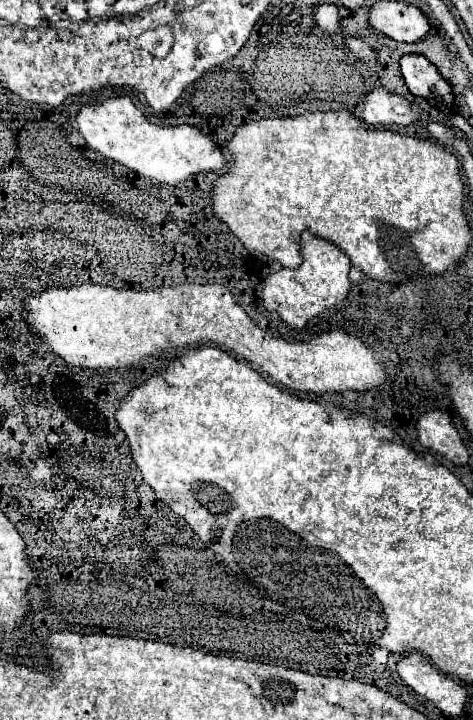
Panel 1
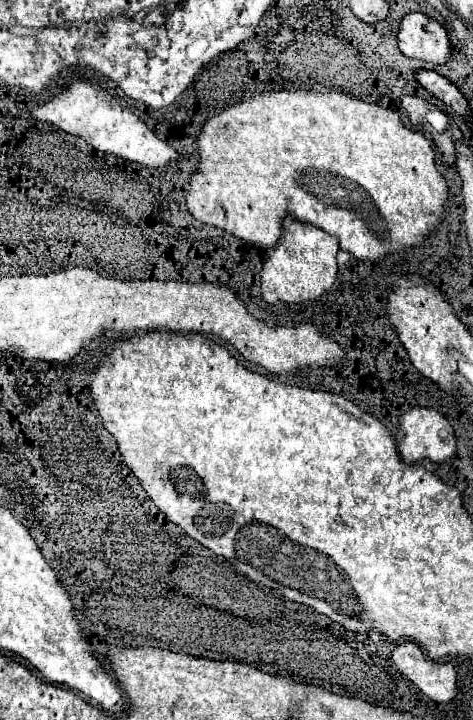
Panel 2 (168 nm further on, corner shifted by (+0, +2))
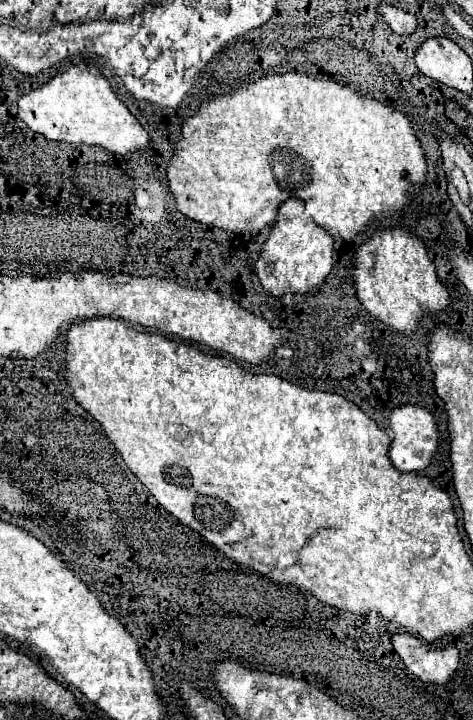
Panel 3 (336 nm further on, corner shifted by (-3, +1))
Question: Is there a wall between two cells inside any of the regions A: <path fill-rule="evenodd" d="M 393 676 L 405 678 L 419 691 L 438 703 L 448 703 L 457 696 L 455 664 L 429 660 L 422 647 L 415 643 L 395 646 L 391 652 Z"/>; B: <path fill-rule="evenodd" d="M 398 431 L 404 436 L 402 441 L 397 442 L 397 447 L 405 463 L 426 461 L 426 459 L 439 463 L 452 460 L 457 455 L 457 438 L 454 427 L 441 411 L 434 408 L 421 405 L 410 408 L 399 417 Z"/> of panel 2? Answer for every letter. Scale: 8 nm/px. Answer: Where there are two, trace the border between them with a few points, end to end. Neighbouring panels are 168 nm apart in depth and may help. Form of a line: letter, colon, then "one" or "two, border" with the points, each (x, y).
A: one
B: one

